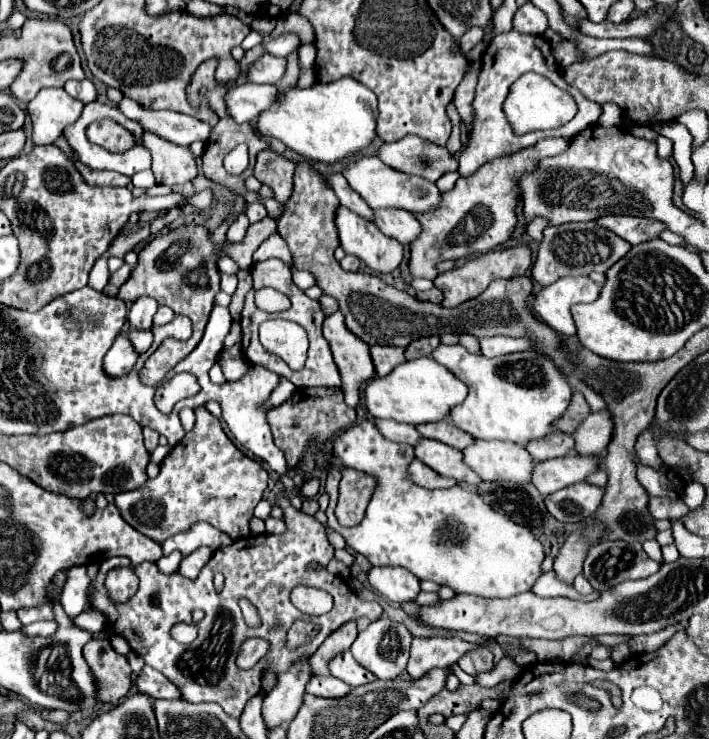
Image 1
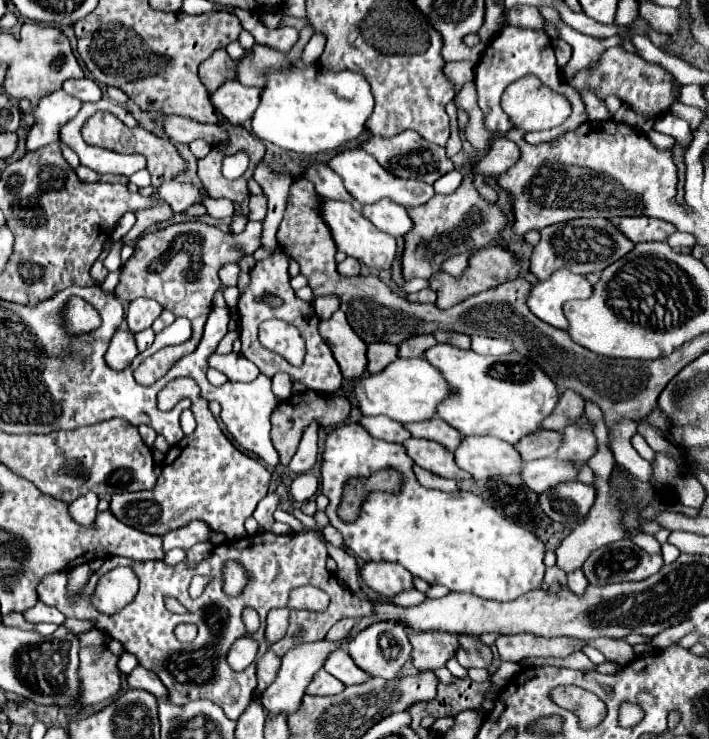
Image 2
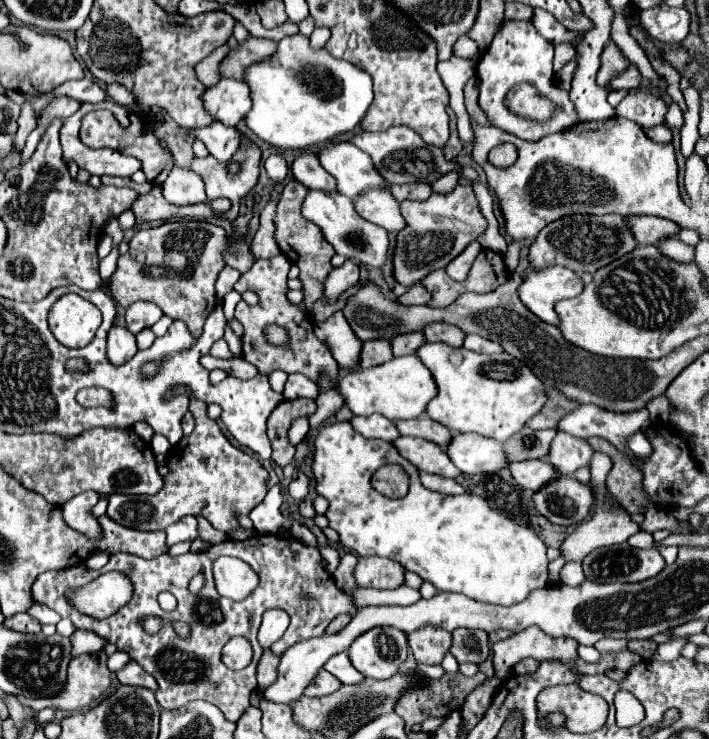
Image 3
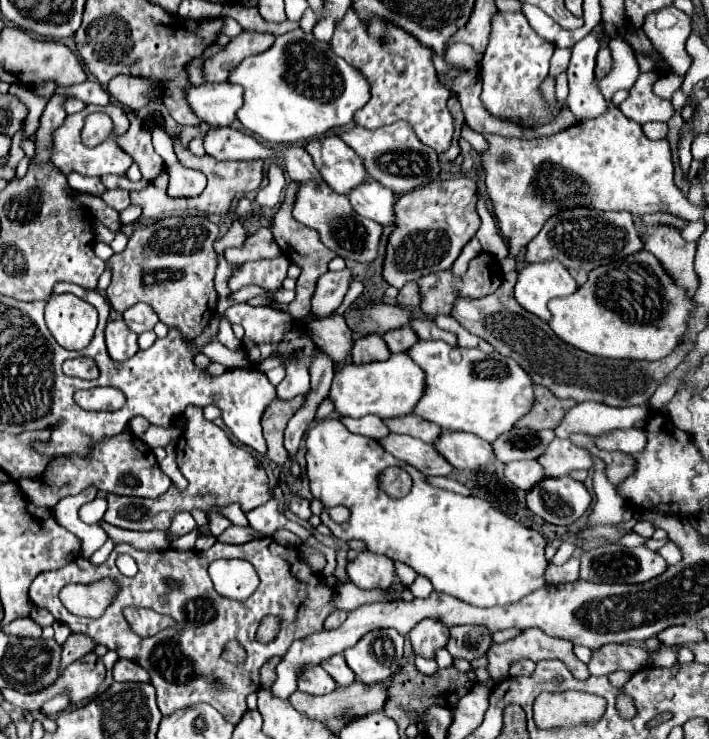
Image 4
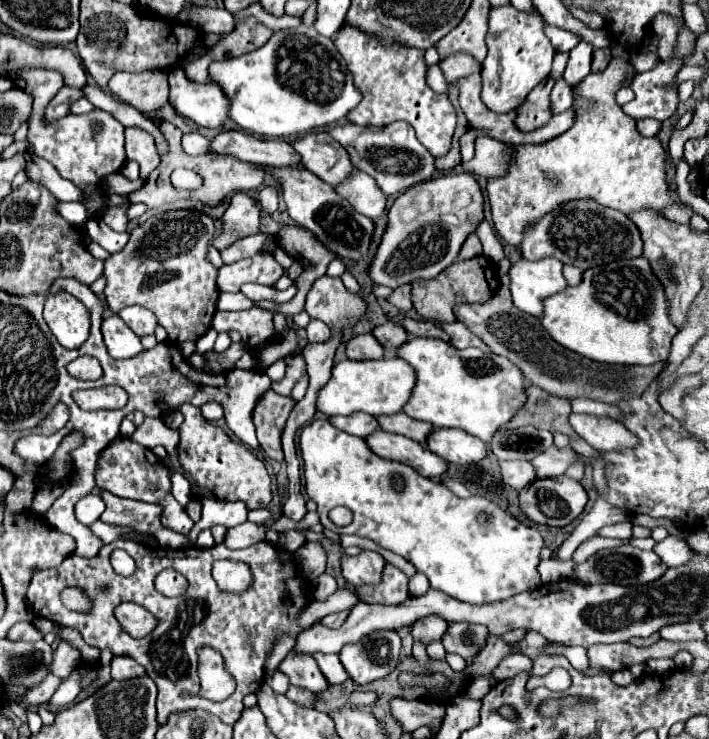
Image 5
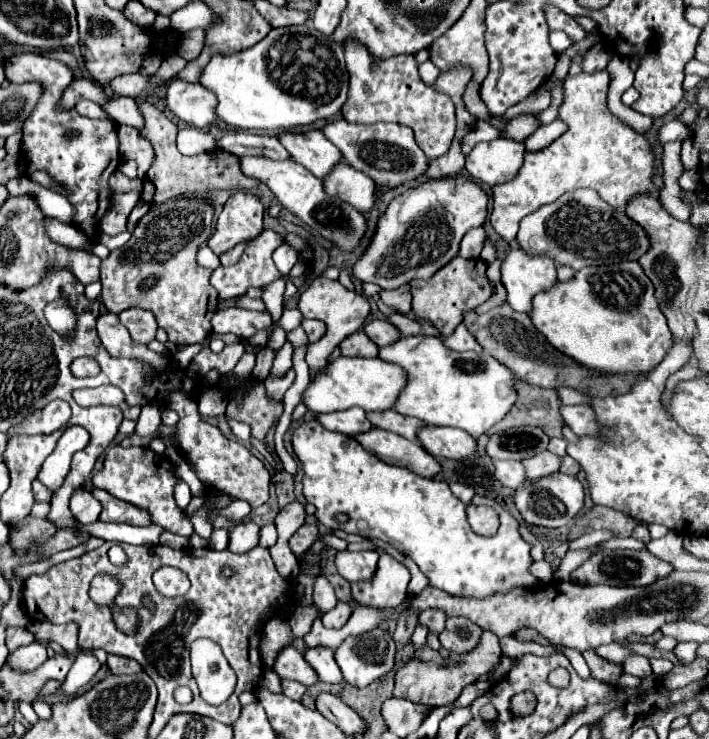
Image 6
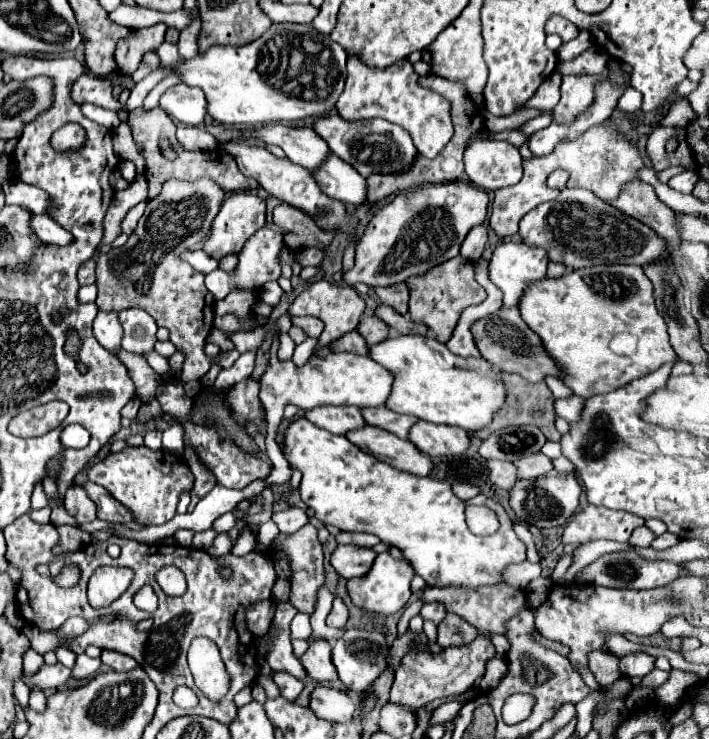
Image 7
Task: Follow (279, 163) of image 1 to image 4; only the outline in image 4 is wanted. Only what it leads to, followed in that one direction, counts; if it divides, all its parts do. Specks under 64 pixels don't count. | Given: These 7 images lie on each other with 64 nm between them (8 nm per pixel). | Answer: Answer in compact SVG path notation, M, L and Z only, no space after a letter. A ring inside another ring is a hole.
M260 228L256 234L248 236L240 248L226 248L224 258L228 264L240 264L244 260L258 260L258 258L274 258L280 256L278 244L272 240L270 228Z

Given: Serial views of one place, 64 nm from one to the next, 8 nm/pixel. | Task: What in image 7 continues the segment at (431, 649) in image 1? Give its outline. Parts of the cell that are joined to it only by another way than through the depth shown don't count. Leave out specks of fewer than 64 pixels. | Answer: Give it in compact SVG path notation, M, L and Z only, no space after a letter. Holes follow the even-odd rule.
M424 604L420 610L420 616L424 620L432 620L434 624L438 624L444 618L444 614L446 614L446 610L442 604Z

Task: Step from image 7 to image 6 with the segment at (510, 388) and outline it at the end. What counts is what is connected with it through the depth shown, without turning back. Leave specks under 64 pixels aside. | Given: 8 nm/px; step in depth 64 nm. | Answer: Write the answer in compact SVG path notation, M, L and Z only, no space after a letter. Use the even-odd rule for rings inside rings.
M518 378L514 380L516 380L514 388L516 388L518 400L508 412L508 416L504 416L504 420L500 420L488 430L488 436L500 430L530 424L530 426L544 428L544 434L548 438L562 438L562 432L560 432L562 416L558 412L560 400L556 392L548 388L540 388L540 386L530 386L528 382L522 382Z

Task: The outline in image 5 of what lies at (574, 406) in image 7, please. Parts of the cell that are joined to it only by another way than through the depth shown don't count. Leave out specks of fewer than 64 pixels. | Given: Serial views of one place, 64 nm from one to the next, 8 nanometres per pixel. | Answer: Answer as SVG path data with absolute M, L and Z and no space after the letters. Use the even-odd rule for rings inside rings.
M570 412L570 426L574 432L584 438L592 448L598 450L622 450L634 446L634 436L614 420L598 418L592 414L576 414Z

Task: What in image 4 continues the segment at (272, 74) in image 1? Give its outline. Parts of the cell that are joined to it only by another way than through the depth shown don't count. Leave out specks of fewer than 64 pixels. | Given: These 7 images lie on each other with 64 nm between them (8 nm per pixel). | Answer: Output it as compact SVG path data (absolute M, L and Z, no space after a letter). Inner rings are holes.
M242 30L238 36L234 36L218 54L204 60L202 72L206 82L224 82L230 70L240 64L246 56L254 56L258 52L264 52L268 44L272 44L276 38L270 32L252 32Z

